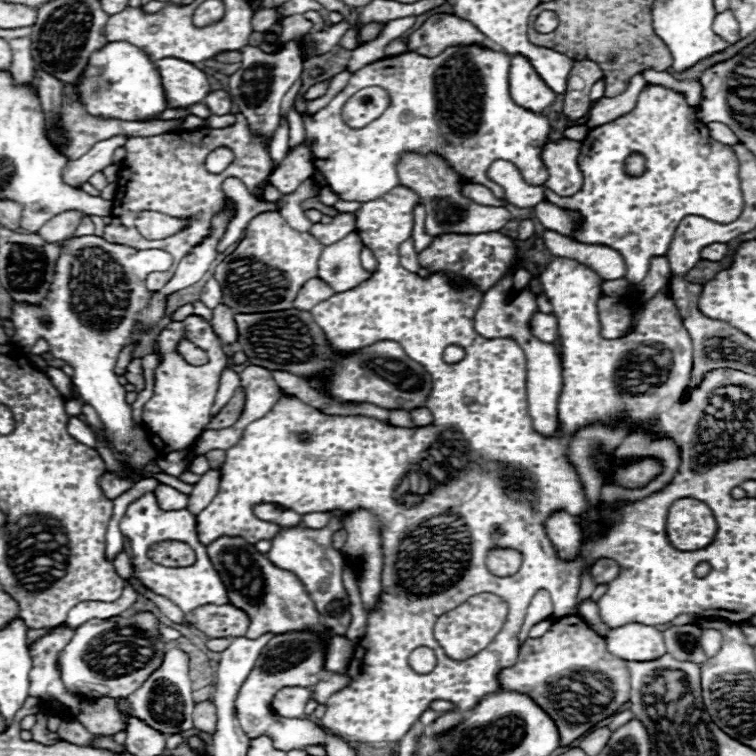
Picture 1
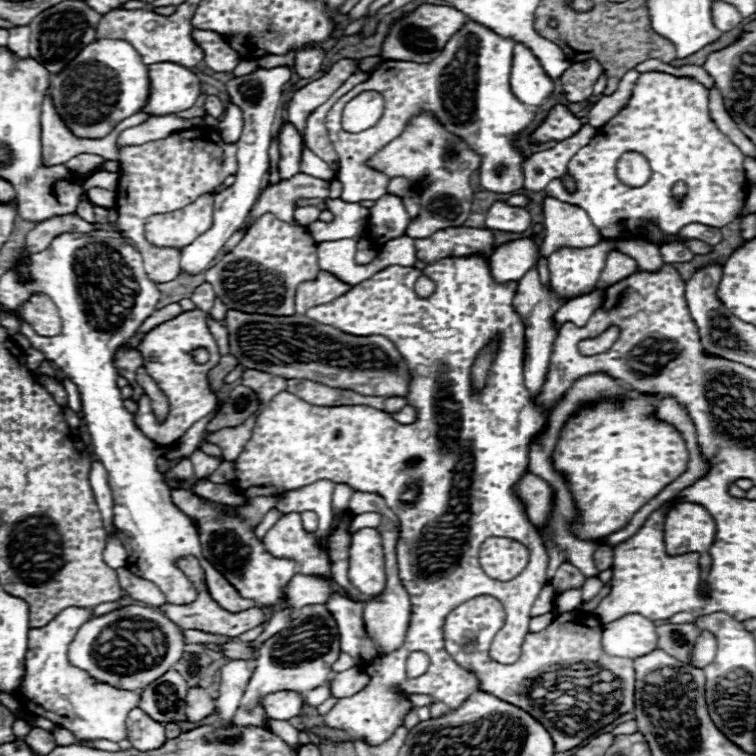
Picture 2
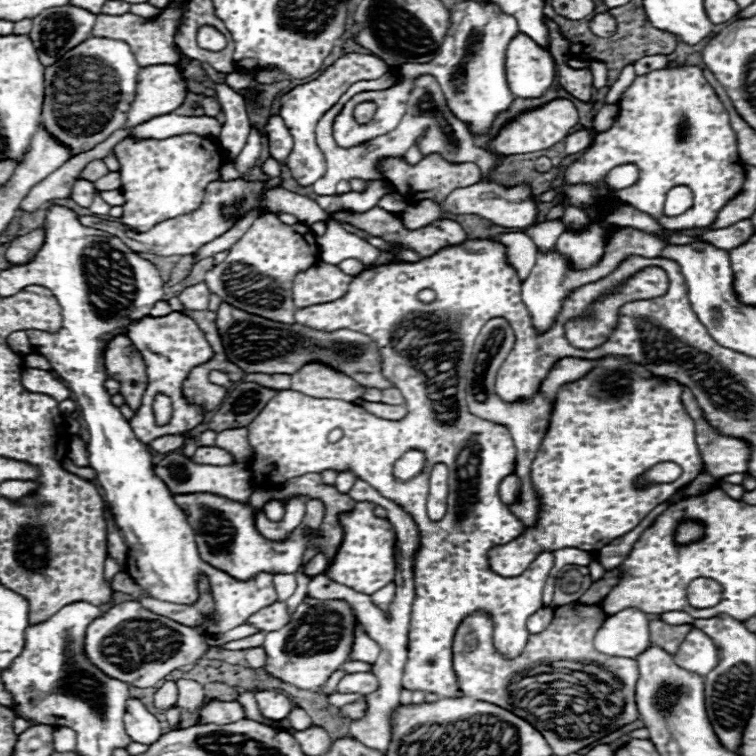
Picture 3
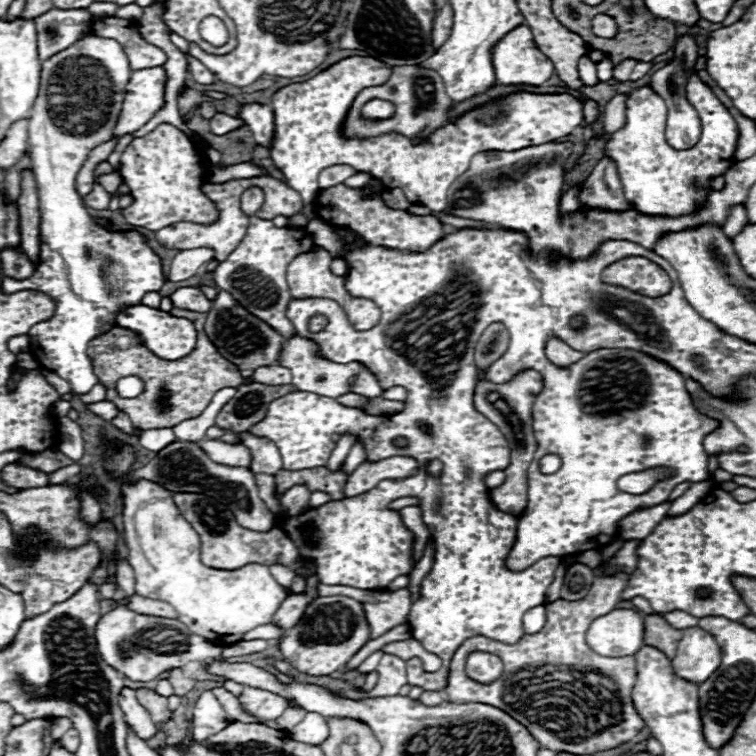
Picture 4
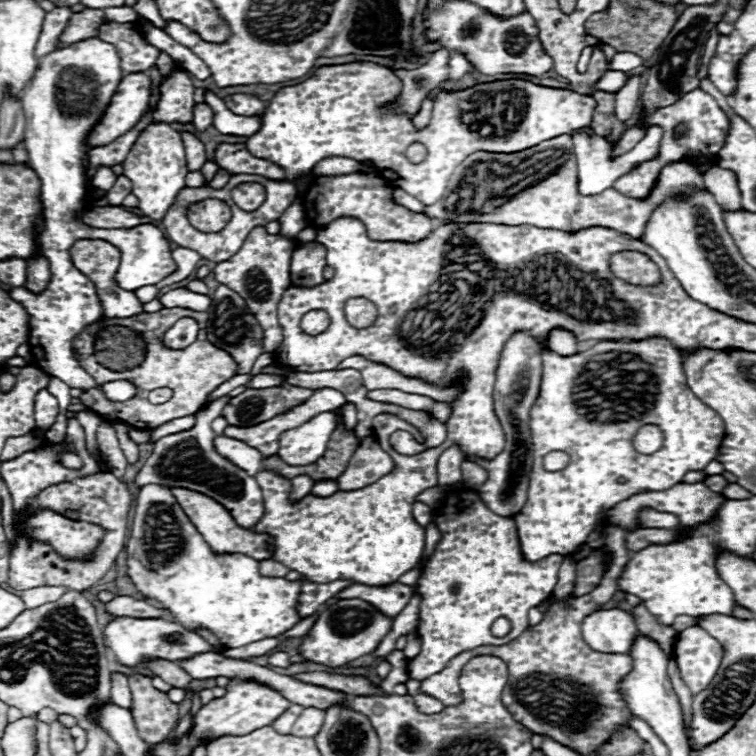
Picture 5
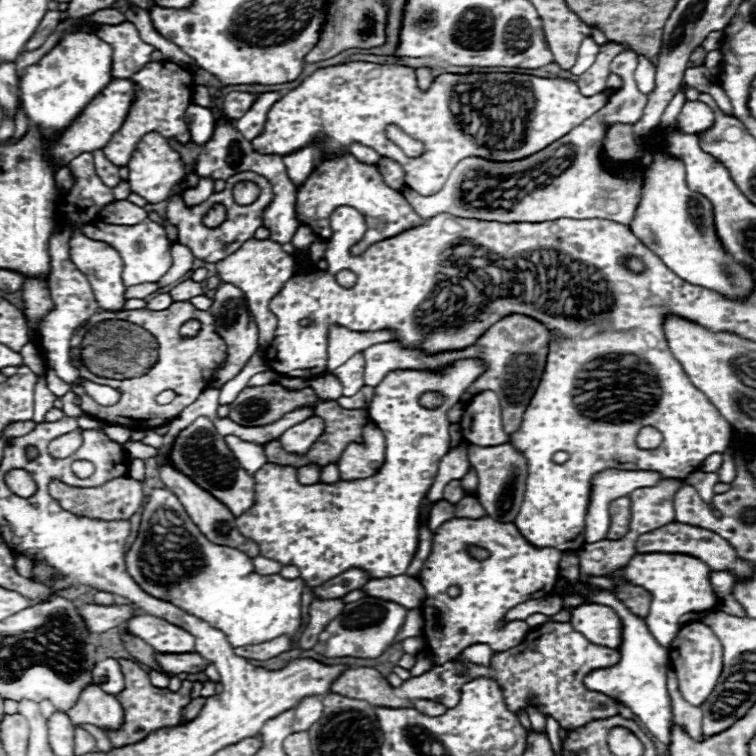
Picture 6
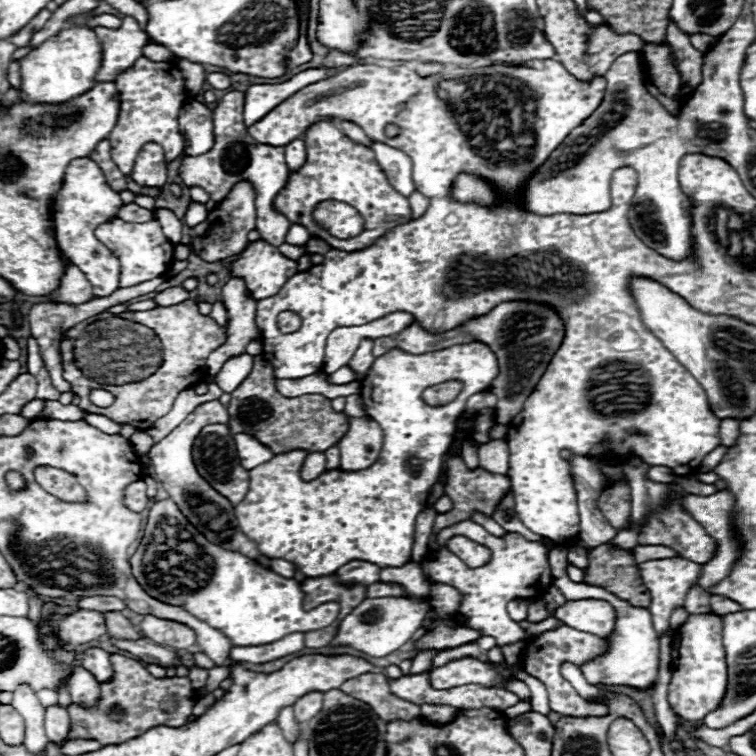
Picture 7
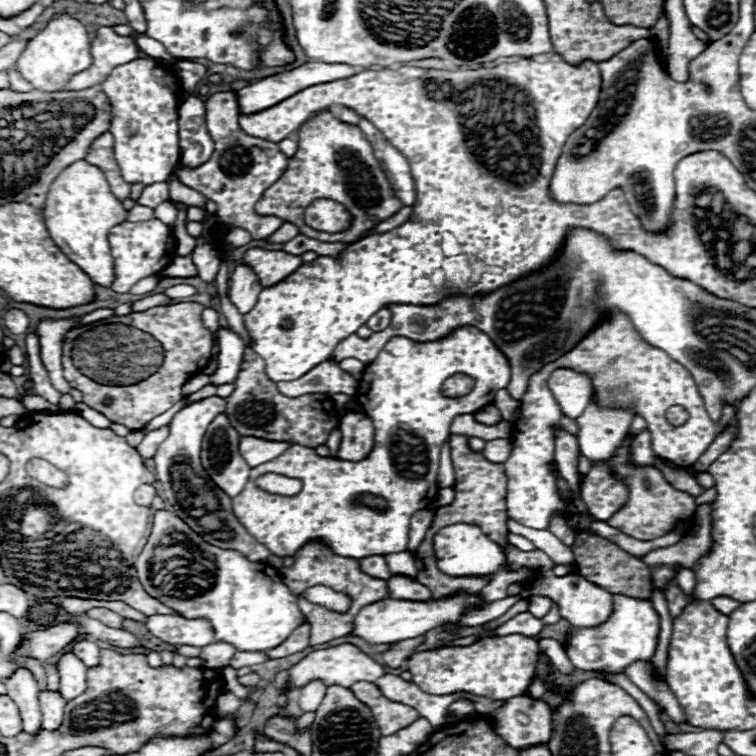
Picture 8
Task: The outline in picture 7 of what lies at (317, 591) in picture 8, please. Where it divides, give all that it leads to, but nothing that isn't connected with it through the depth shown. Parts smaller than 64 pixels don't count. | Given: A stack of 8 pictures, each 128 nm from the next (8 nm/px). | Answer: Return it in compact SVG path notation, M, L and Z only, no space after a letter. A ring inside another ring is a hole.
M170 498L152 504L140 546L130 558L130 568L150 596L186 608L198 620L224 632L234 646L260 646L292 632L326 628L340 610L336 602L328 602L314 612L306 612L302 608L304 592L296 580L282 578L238 552L210 544Z

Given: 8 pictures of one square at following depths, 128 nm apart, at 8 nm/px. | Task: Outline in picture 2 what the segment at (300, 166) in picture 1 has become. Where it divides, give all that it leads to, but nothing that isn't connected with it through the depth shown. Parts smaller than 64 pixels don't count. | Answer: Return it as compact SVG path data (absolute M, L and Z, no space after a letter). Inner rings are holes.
M284 122L280 130L280 160L278 160L280 180L288 180L300 174L300 162L302 162L300 134L292 124Z

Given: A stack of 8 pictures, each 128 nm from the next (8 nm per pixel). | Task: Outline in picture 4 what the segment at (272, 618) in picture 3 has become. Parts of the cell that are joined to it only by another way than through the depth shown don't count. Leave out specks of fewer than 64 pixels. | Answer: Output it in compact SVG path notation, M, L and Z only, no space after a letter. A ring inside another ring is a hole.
M310 576L310 578L308 578L308 590L306 590L306 594L302 594L302 596L290 594L290 596L280 604L278 612L274 614L272 624L278 626L278 628L282 628L282 630L292 628L292 626L302 618L302 614L304 614L306 606L310 604L310 600L314 600L314 598L318 596L316 586L318 586L318 578L316 578L316 576Z

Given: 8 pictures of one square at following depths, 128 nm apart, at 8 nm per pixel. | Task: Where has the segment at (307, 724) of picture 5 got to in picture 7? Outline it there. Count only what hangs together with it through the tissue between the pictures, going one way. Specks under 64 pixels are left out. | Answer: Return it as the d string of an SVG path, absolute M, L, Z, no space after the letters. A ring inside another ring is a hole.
M310 692L306 696L302 696L294 706L294 718L298 724L310 722L320 710L322 710L322 692Z

